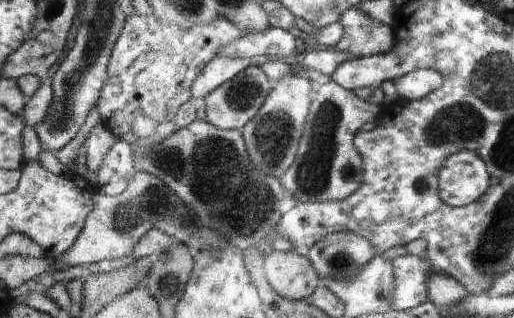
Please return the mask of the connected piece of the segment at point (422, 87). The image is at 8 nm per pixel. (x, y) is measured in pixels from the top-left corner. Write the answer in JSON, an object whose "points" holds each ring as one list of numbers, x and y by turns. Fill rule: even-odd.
{"points":[[420,68,400,76,394,83,397,89,396,99,386,99,386,103,394,103,405,97,409,100,422,99,443,84,443,77,435,69]]}

